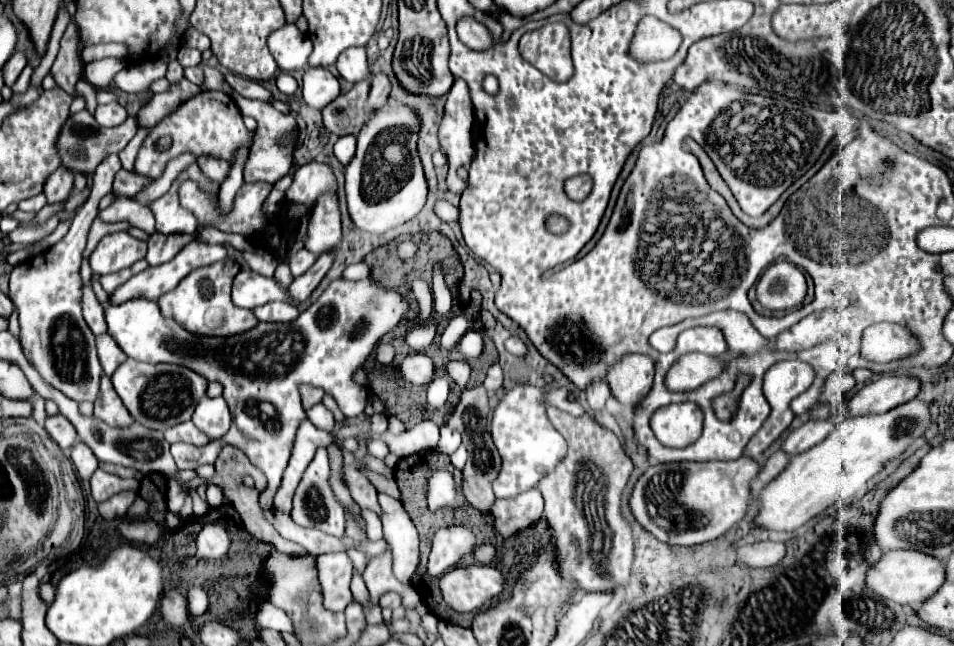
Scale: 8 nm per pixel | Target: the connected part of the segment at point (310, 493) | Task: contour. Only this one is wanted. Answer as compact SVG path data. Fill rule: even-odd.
M325 447L317 449L315 459L309 463L299 487L295 489L291 517L301 527L313 527L313 529L325 531L335 537L341 537L345 533L345 509L337 503L337 499L331 491L331 485L329 485L329 463L327 463Z

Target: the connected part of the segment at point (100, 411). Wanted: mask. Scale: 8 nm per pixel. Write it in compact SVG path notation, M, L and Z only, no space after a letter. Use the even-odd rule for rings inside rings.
M107 375L101 377L101 391L95 401L95 415L113 427L125 427L135 423L133 417L129 417L129 411L125 409L125 405L121 405L121 399L117 397L113 383Z

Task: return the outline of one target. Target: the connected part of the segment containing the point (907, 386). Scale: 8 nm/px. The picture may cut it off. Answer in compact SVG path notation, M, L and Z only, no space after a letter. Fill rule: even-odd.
M883 375L877 381L871 381L861 391L857 391L845 403L845 415L833 415L833 423L839 425L849 417L859 417L865 413L887 413L893 407L899 407L919 393L919 381L911 377L889 377Z

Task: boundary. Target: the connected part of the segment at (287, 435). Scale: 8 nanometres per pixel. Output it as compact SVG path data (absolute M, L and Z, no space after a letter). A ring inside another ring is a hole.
M371 277L361 281L349 281L349 279L335 279L331 285L321 293L321 297L309 305L293 323L259 323L255 329L233 335L233 337L201 337L185 331L181 325L177 325L173 319L165 319L159 311L157 301L147 299L131 299L121 305L109 305L105 307L105 321L109 325L109 335L115 339L115 343L123 349L123 353L131 359L145 361L145 363L177 363L185 365L209 381L221 381L225 391L223 397L229 403L233 427L229 433L221 439L217 439L221 445L231 443L239 447L249 461L263 471L267 477L265 491L259 493L259 505L271 505L273 495L281 483L281 475L287 467L287 461L291 457L295 433L305 421L305 411L301 407L301 395L297 391L299 383L309 383L313 387L319 387L325 391L325 395L331 395L337 403L337 407L347 417L359 417L365 409L367 401L367 389L357 385L353 381L353 375L359 367L365 365L367 357L373 353L377 343L383 335L393 331L409 313L411 303L397 291L383 287L379 281L373 281ZM263 403L269 403L271 409L263 407Z

